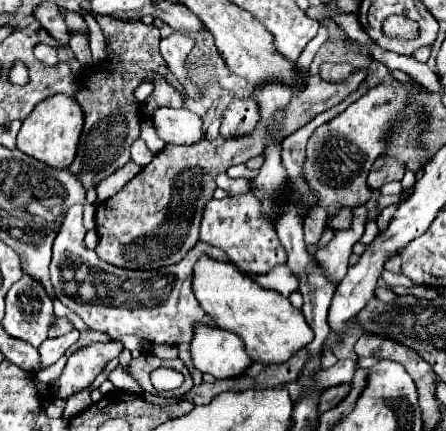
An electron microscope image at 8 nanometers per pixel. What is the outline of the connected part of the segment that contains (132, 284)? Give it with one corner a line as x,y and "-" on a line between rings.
74,205
66,213
66,219
60,225
60,233
54,239
50,275
56,297
68,309
76,311
92,329
104,331
112,339
136,335
154,345
180,345
194,337
196,323
216,327
214,319
200,307
192,293
192,273
196,261
202,255
208,255
216,261
228,261
228,255
222,249
198,241
198,245
194,245
176,265
168,265
156,271
128,271
100,261
94,251
86,249
84,235
86,229
82,225
82,207

